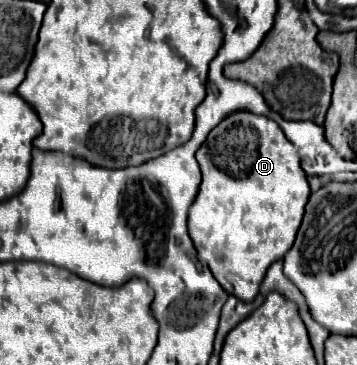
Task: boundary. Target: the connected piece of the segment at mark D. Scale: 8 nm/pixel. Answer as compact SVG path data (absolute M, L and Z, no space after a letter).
M234 112L224 118L198 148L196 160L202 170L202 184L188 210L188 234L198 258L210 266L218 284L230 296L236 296L242 302L252 302L270 264L280 260L294 244L310 196L306 174L278 124L266 116L254 116L248 112Z

